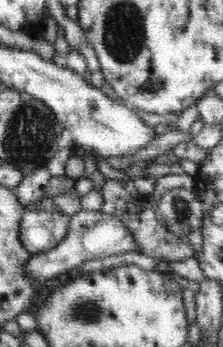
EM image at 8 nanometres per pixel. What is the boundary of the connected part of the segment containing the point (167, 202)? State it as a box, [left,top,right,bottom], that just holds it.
[158,187,203,242]

